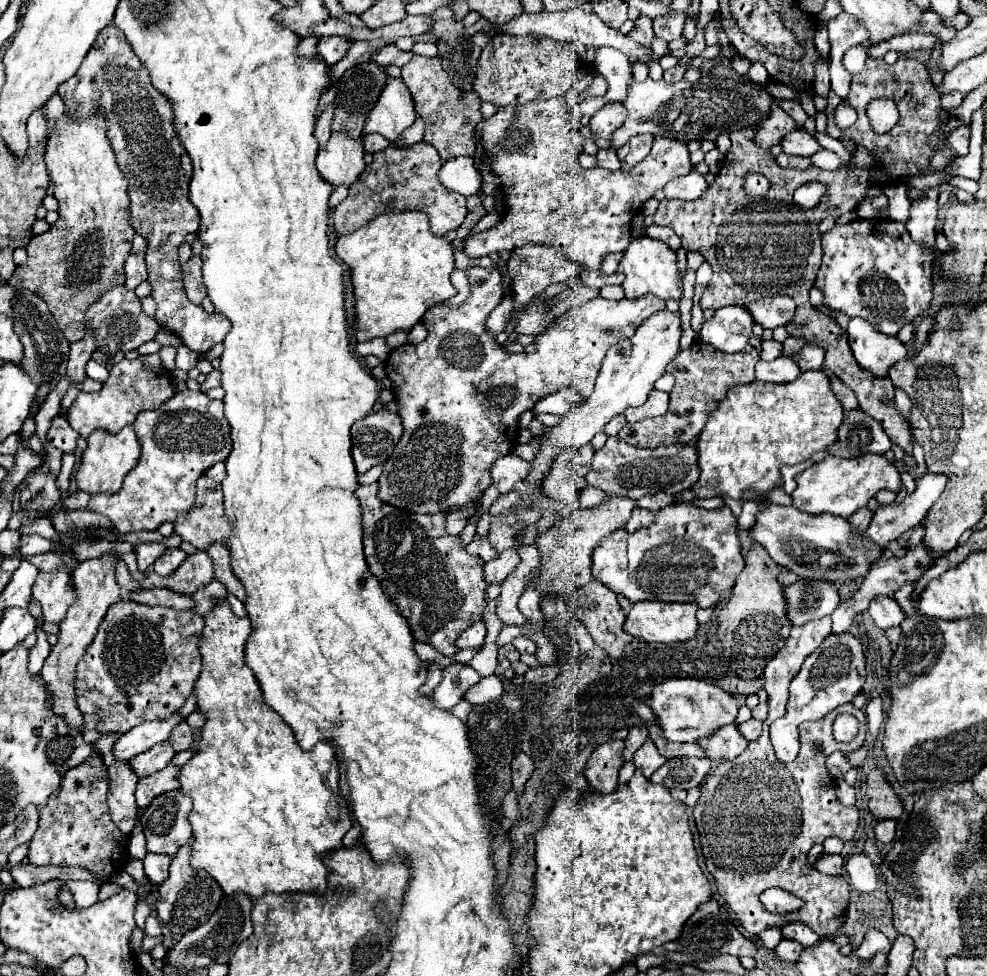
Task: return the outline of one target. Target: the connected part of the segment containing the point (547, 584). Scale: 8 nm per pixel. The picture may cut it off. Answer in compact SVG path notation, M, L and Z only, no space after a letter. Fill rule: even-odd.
M609 496L609 504L601 504L597 508L587 508L587 510L577 510L565 520L557 522L539 538L539 552L541 552L539 574L529 576L527 584L535 580L537 582L535 586L543 594L571 596L575 588L591 580L591 556L593 556L595 546L601 544L605 538L609 538L613 532L617 532L617 528L629 520L633 508L635 508L633 500Z

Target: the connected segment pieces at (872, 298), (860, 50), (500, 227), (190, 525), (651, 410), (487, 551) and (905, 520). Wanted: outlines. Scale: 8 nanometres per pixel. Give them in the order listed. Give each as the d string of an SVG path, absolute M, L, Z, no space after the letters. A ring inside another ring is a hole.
M853 220L847 224L837 224L833 230L825 232L821 236L823 240L823 262L817 272L815 288L819 288L825 294L823 304L831 310L841 310L847 316L859 316L867 322L871 322L879 332L895 336L905 324L913 322L917 316L925 314L931 304L931 276L927 276L927 270L931 270L933 260L936 260L936 250L929 250L917 246L905 228L905 224L887 220L881 230L879 220Z
M869 40L861 45L853 46L845 56L843 56L843 64L849 70L849 74L859 74L859 70L863 70L867 54L865 54L865 46L871 46Z
M557 96L557 98L549 98L549 100L535 100L531 104L523 104L523 106L496 106L497 112L489 118L489 120L483 120L479 126L483 130L483 148L487 148L487 152L491 152L491 160L493 160L493 170L495 174L499 176L501 180L501 186L503 186L503 196L505 196L505 202L507 202L507 214L505 218L495 226L495 228L489 228L485 232L477 232L477 234L471 234L469 238L465 238L465 254L469 258L481 258L481 256L489 256L493 252L501 252L501 250L513 250L517 246L523 246L527 242L535 242L535 244L547 244L547 246L553 246L557 252L565 254L569 260L573 260L579 268L599 268L599 264L603 264L603 258L611 252L623 252L623 248L629 246L629 238L631 238L631 220L633 216L641 210L643 202L649 200L657 190L661 190L669 180L677 178L677 176L685 176L687 172L693 170L691 162L689 162L689 150L687 146L681 142L681 140L675 140L675 138L665 138L665 136L657 136L655 142L653 142L653 148L649 152L649 156L639 162L637 166L629 168L629 172L625 170L605 170L605 168L591 168L591 170L585 170L581 168L579 164L579 152L583 150L583 138L579 132L573 132L571 126L567 124L567 100L565 96Z
M201 476L197 482L197 498L193 508L179 516L175 522L175 534L185 542L191 542L197 550L207 550L211 544L229 544L231 522L223 512L221 484Z
M651 390L649 400L643 406L637 408L629 408L625 412L629 422L637 422L637 420L645 420L645 418L653 418L653 416L663 416L669 412L669 394L667 392L659 392L659 390Z
M475 536L475 538L471 540L471 544L467 546L467 552L471 552L471 554L477 554L477 556L481 556L481 558L483 558L485 562L497 556L495 548L491 548L491 546L489 546L489 542L487 542L485 538L481 538L481 536Z
M925 470L921 478L915 478L915 484L917 488L907 494L899 504L879 506L875 510L875 516L867 528L867 536L875 540L881 548L885 548L887 542L899 538L903 532L911 530L925 518L931 504L935 504L935 500L943 492L947 476Z

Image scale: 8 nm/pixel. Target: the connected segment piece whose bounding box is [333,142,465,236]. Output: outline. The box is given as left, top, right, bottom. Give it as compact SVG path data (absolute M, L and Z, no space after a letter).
M417 142L413 146L395 148L389 146L373 154L373 164L363 170L359 182L349 188L349 196L335 208L335 232L339 236L355 232L367 220L383 212L401 212L401 210L423 210L429 214L431 232L443 236L451 228L459 228L465 220L465 198L447 190L439 182L441 158L437 150L427 142Z

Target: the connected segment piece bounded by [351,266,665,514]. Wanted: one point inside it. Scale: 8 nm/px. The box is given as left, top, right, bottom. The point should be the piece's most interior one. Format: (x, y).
(443, 458)

